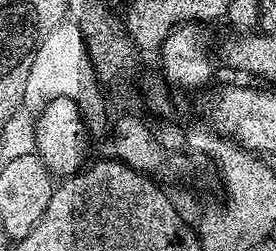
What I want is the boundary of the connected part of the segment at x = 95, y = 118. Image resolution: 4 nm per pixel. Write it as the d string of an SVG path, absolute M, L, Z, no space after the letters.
M63 21L55 25L55 29L44 32L31 61L24 106L37 113L50 99L72 99L81 111L81 118L85 120L88 130L101 131L105 127L105 103L101 100L100 90L102 88L93 74L81 30L73 22Z

